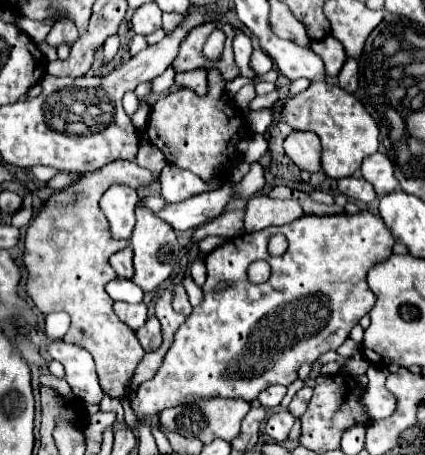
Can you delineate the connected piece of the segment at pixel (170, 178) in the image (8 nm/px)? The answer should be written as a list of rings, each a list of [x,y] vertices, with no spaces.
[[[169,163],[163,167],[159,181],[161,181],[161,195],[165,197],[167,203],[177,203],[177,201],[189,199],[193,195],[199,195],[209,189],[217,189],[219,185],[223,185],[221,179],[207,185],[197,175],[185,169],[179,169],[177,165],[169,165]]]

